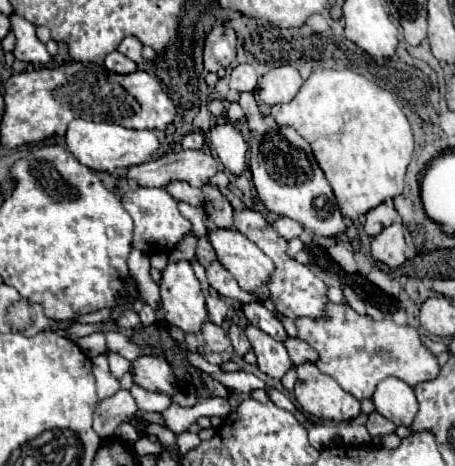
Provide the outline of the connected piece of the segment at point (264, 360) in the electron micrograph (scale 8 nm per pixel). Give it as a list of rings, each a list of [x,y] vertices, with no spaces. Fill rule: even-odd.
[[[246,326],[246,336],[252,344],[256,358],[258,358],[258,368],[264,374],[280,380],[290,368],[294,368],[282,342],[272,340],[272,336],[260,332],[256,326]]]

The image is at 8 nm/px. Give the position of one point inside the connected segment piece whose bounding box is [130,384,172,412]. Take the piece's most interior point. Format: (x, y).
(148, 401)

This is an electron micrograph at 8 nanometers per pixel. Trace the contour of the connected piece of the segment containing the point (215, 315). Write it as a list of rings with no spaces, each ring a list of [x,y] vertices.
[[[208,296],[206,298],[206,308],[208,308],[208,320],[222,326],[222,322],[226,318],[226,312],[228,312],[226,302],[220,296]]]

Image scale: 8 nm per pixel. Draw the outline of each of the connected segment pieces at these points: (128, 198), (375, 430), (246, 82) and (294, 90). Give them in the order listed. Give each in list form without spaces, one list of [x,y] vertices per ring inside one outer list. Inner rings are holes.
[[[164,188],[128,190],[122,196],[122,206],[134,220],[134,248],[144,254],[168,254],[186,234],[192,232],[192,222],[180,214],[178,202],[168,196]]]
[[[372,412],[368,416],[368,424],[366,424],[370,436],[388,436],[396,432],[396,424],[392,424],[392,420],[380,416],[378,412]]]
[[[240,64],[230,74],[230,88],[240,92],[254,92],[256,90],[256,72],[250,64]]]
[[[282,64],[262,76],[256,90],[256,98],[266,106],[272,106],[278,102],[290,102],[298,94],[302,84],[304,80],[298,74],[298,70],[290,64]]]

